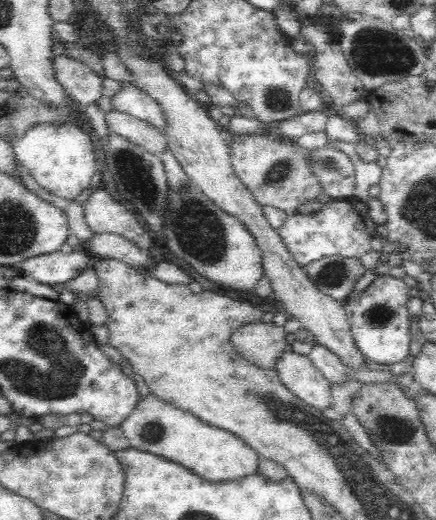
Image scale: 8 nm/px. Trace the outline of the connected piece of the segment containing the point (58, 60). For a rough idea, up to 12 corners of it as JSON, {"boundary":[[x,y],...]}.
{"boundary":[[67,54],[54,76],[84,108],[102,97],[105,79]]}

